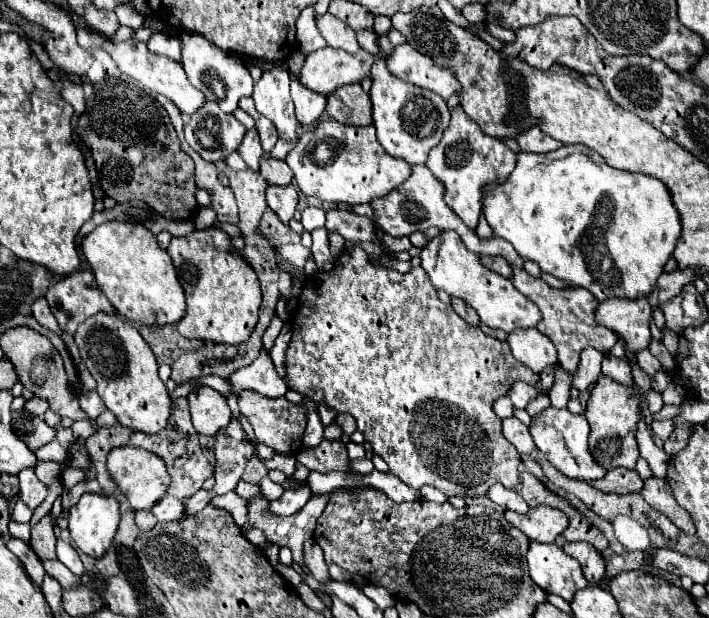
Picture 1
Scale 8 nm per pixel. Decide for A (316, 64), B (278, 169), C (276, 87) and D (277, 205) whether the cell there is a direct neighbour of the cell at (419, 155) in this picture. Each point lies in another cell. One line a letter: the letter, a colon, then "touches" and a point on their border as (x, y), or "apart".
A: touches (371, 67)
B: apart
C: apart
D: apart

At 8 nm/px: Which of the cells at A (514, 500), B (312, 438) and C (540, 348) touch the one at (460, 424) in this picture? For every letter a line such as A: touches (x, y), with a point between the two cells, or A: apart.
A: touches (502, 485)
B: touches (310, 399)
C: touches (518, 360)

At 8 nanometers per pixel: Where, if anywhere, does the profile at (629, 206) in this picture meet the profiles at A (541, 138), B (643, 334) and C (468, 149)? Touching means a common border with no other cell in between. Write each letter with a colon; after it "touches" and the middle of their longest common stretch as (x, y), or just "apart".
A: touches (542, 153)
B: touches (623, 297)
C: touches (498, 184)

